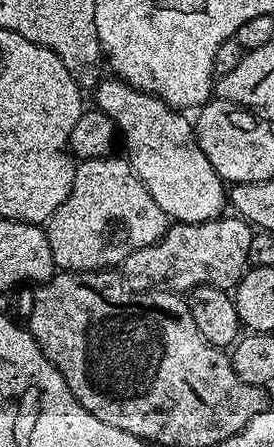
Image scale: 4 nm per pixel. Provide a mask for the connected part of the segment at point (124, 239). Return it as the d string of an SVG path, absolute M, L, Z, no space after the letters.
M112 155L110 157L88 157L80 160L75 167L73 175L73 187L69 191L69 195L65 199L65 203L61 203L61 207L57 207L57 211L50 217L46 223L47 238L49 239L49 251L53 251L53 259L56 266L60 270L69 273L85 273L94 274L94 269L107 269L110 265L115 267L122 266L123 261L129 255L133 255L133 251L141 251L141 247L149 247L150 245L158 245L169 228L169 218L165 215L165 211L161 211L161 207L157 207L157 202L153 200L153 195L149 195L149 191L145 191L145 183L141 183L139 176L133 171L131 162L123 155Z

